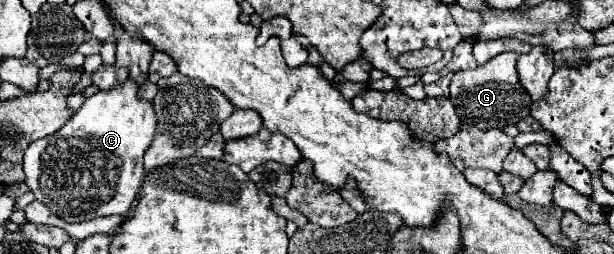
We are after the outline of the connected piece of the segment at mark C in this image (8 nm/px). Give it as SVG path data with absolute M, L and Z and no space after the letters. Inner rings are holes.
M127 80L113 90L101 90L55 134L25 150L25 184L53 214L65 222L127 214L143 184L143 154L153 142L157 116L151 102L137 96L139 86Z

